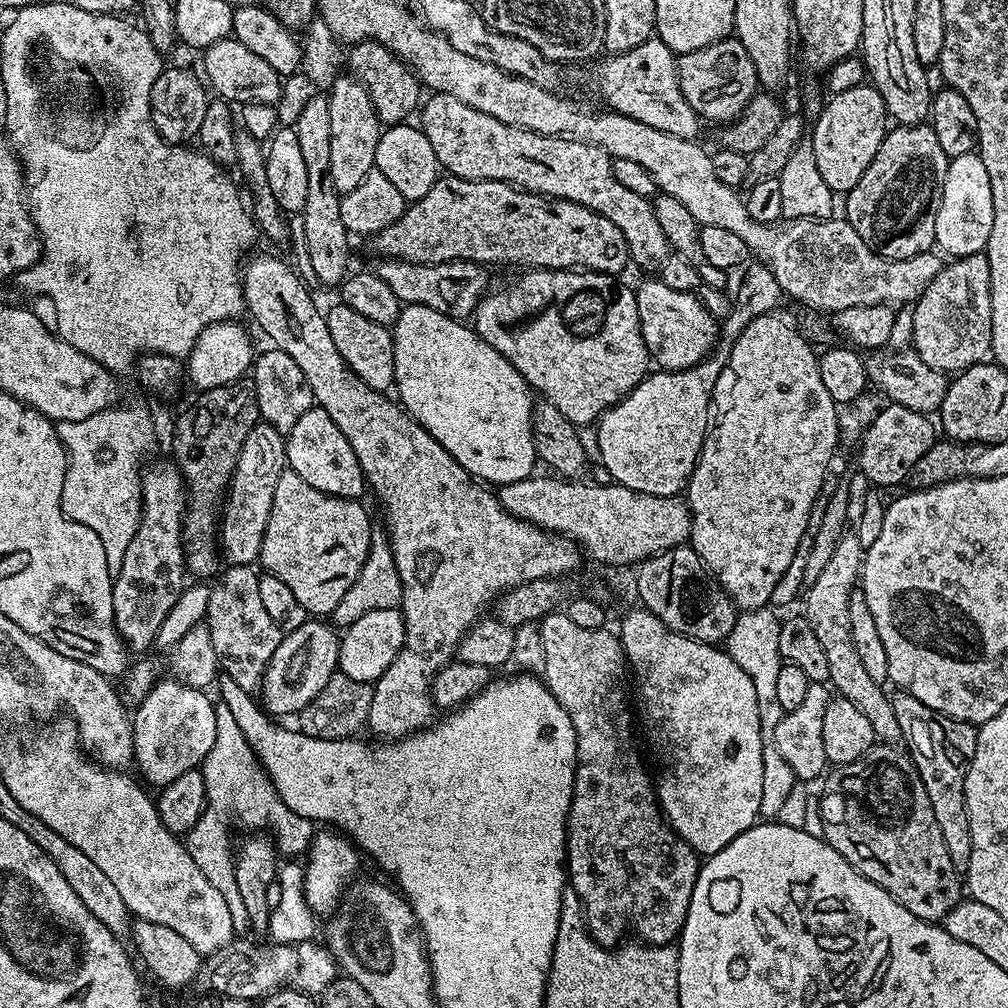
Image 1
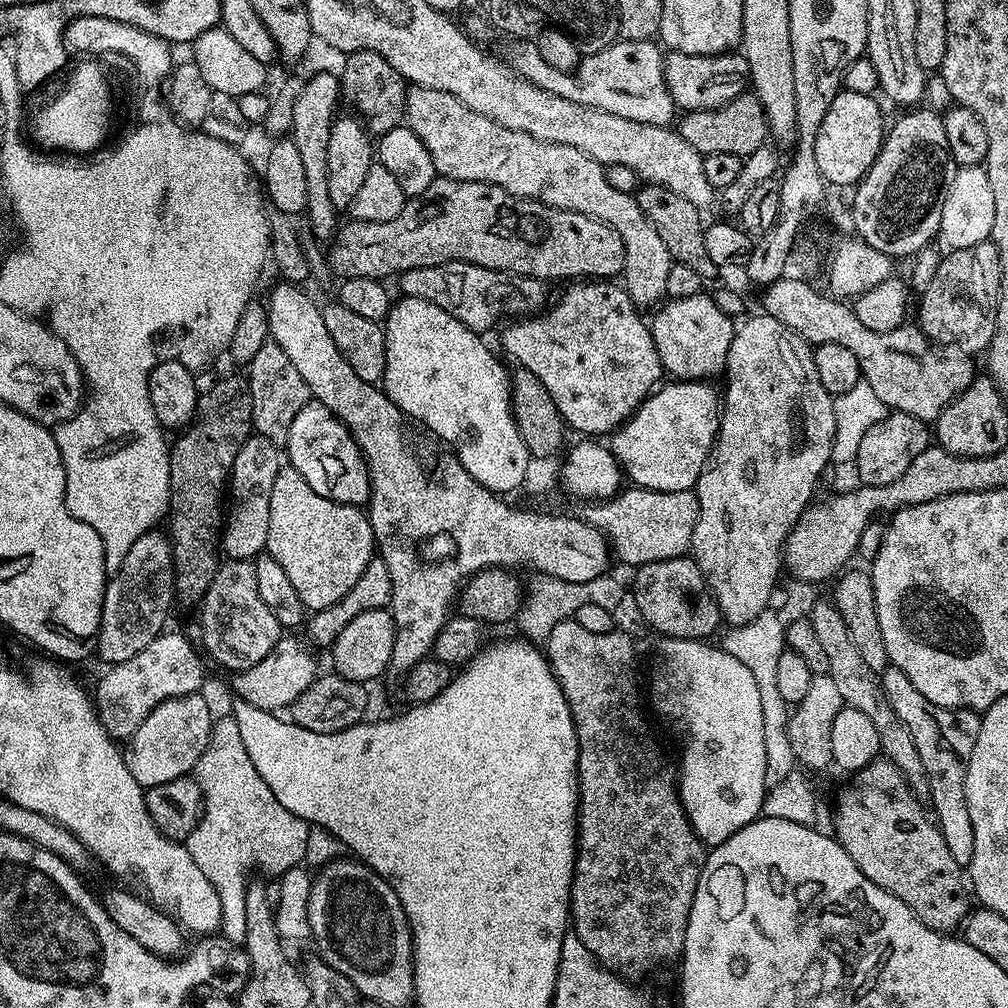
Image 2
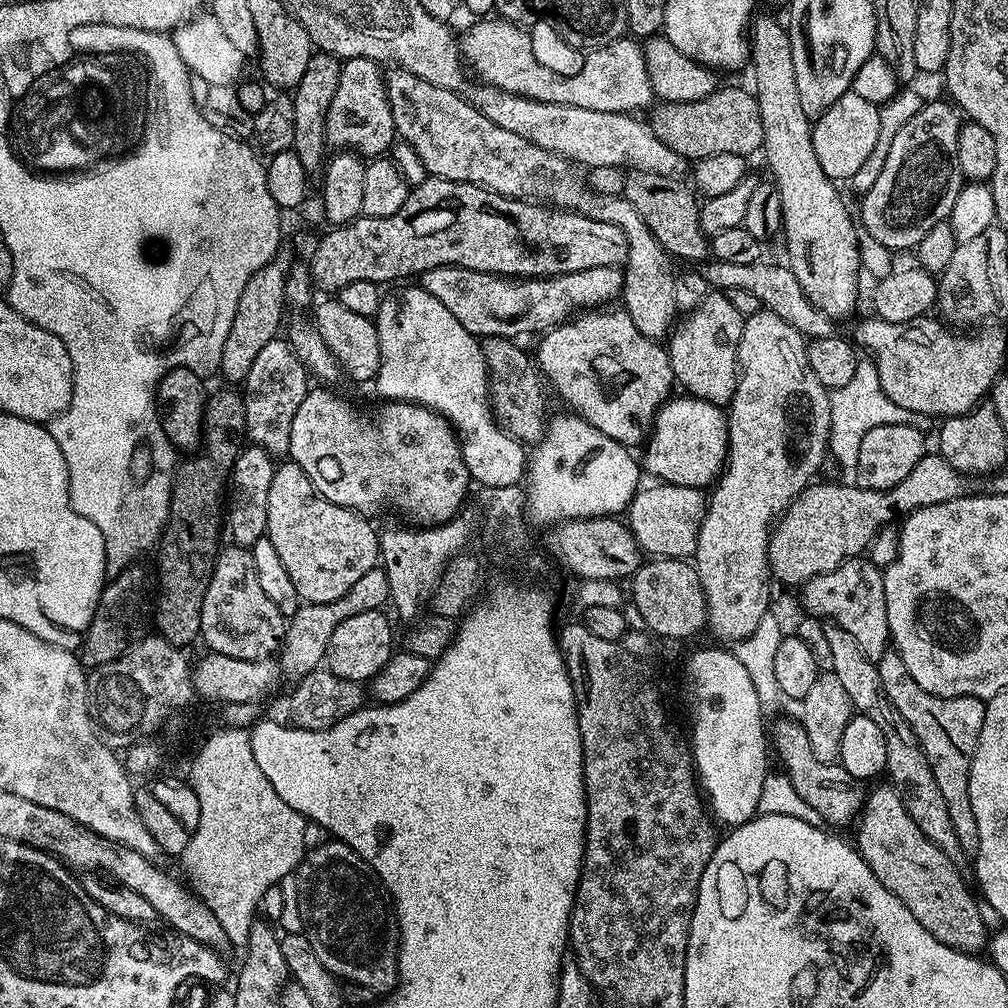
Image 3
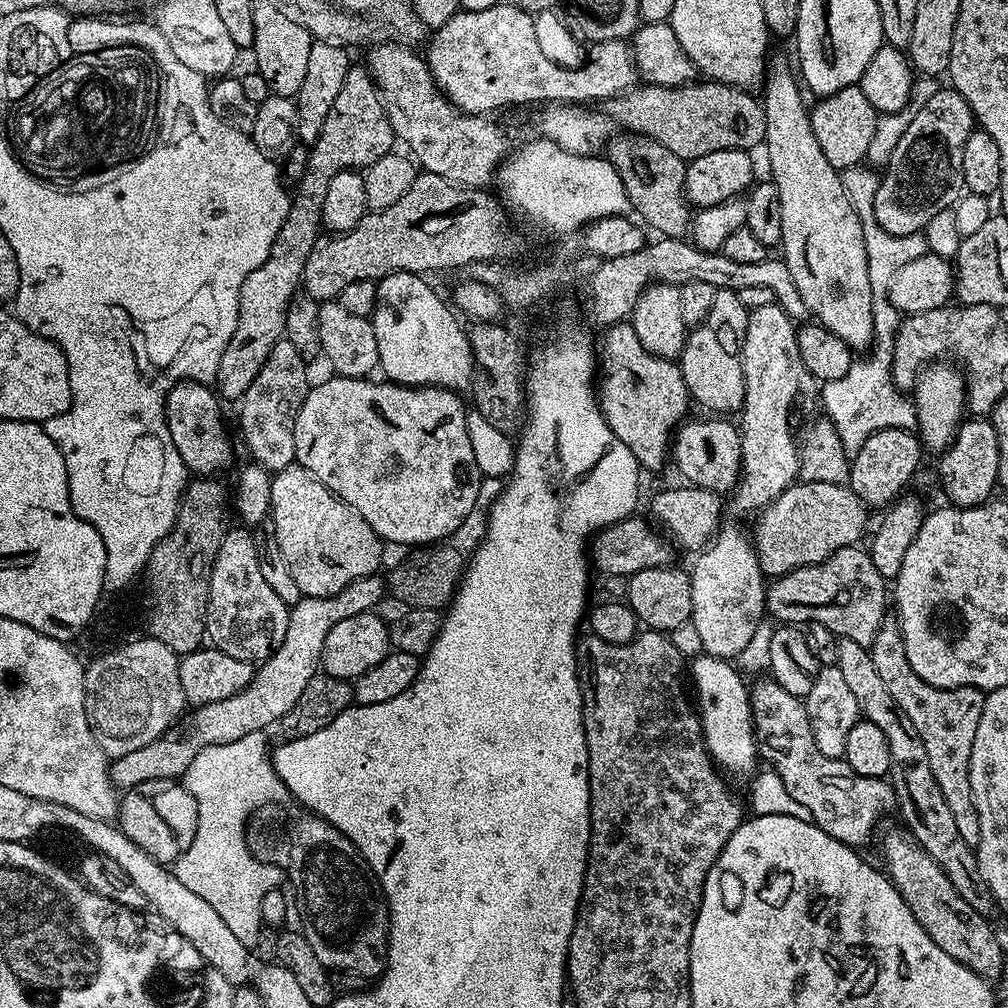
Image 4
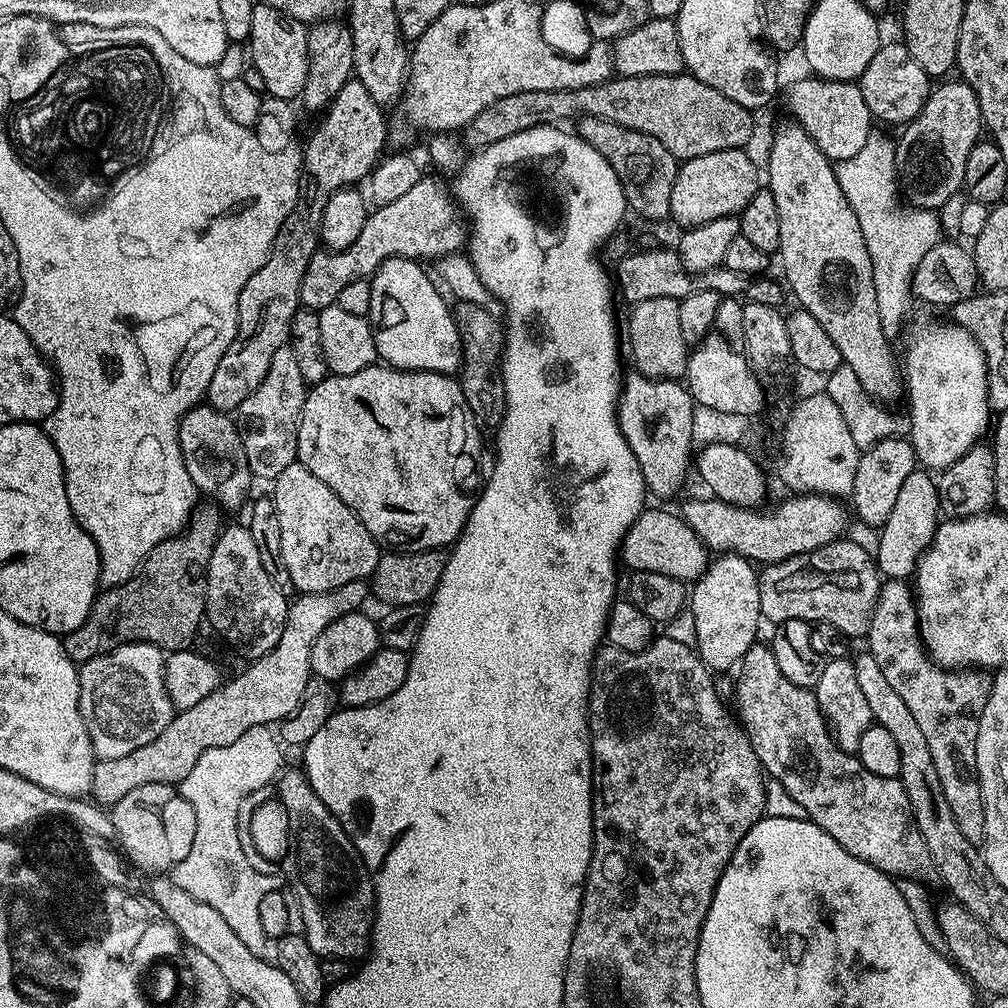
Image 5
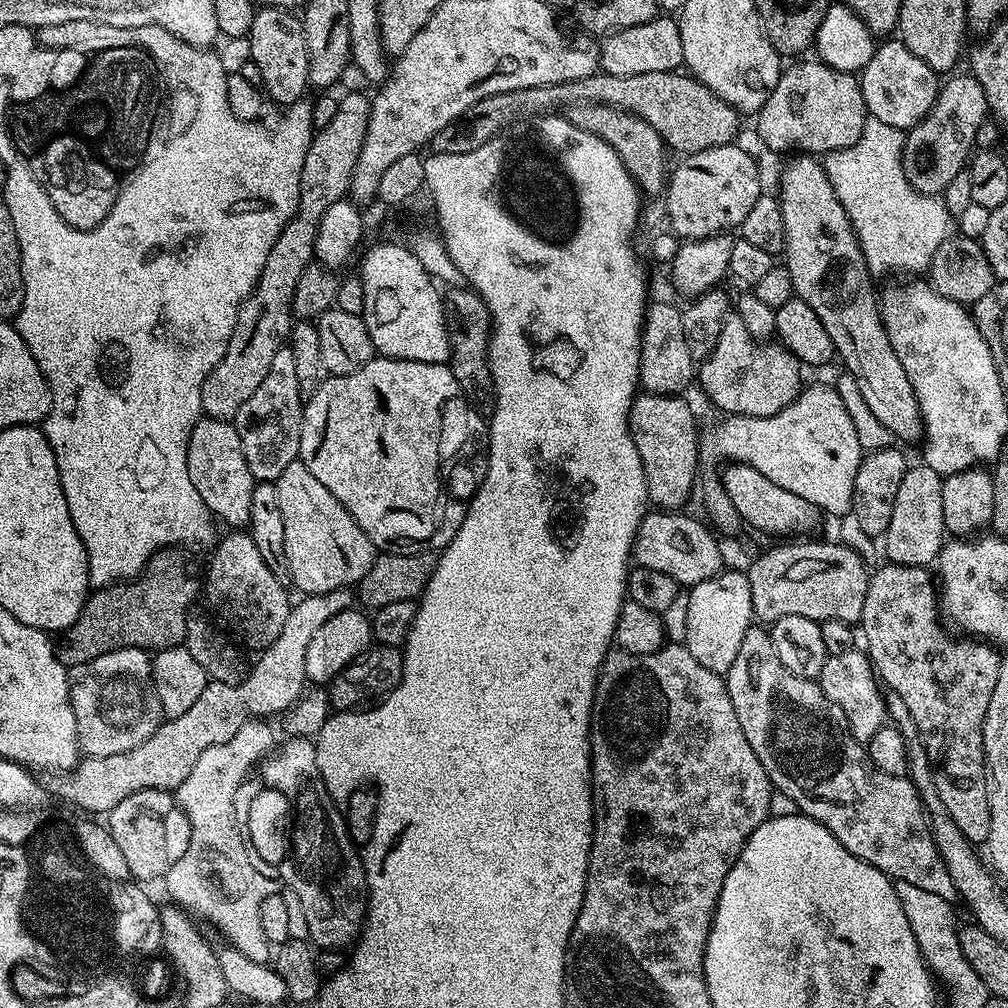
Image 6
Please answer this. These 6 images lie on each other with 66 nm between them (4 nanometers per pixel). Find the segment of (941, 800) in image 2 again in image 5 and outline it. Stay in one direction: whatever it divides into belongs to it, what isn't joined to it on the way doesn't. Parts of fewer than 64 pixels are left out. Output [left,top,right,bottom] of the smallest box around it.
[866,579,992,845]

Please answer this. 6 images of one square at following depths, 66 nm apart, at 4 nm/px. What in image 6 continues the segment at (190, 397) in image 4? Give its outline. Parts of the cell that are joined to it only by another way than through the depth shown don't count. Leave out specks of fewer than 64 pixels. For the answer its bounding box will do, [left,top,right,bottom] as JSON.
[188,418,257,529]

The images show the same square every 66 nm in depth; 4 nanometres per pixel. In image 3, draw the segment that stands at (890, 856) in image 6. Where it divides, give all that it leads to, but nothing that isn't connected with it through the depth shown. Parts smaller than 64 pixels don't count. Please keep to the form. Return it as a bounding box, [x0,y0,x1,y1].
[772,720,863,826]

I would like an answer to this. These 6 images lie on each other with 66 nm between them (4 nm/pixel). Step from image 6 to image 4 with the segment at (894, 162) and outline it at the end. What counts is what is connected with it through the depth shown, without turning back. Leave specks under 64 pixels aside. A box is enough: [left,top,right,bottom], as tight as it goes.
[840,167,926,352]

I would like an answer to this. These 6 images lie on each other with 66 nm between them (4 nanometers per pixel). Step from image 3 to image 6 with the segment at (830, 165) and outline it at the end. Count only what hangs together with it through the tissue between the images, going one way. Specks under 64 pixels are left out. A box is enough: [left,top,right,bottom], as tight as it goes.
[756,62,866,154]

